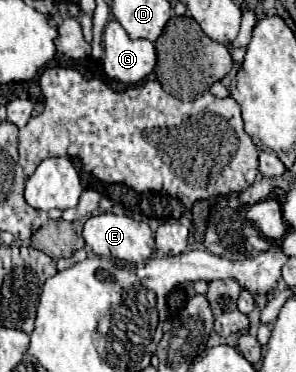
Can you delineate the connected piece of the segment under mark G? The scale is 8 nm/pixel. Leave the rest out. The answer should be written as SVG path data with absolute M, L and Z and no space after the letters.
M113 19L103 33L103 71L121 83L137 85L153 73L157 63L155 45L145 39L129 39L123 27Z

